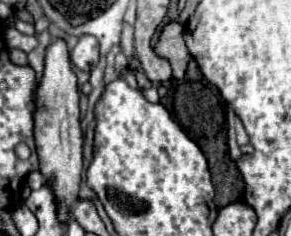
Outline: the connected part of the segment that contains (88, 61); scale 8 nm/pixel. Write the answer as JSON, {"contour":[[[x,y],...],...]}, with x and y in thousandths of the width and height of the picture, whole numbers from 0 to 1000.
{"contour":[[[289,148],[268,165],[254,216],[241,225],[241,250],[247,267],[275,292],[275,301],[296,301],[309,309],[330,275],[337,275],[337,250],[344,250],[344,225],[337,225],[337,174],[309,148]]]}

